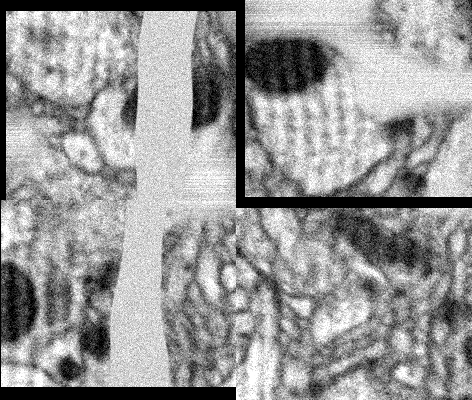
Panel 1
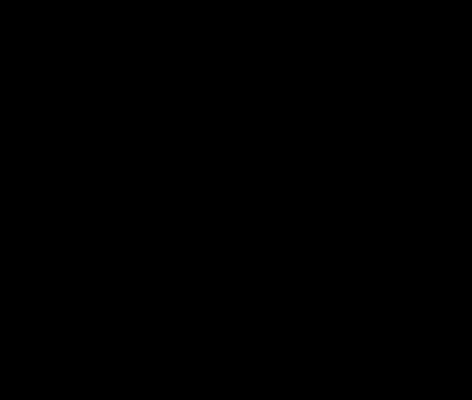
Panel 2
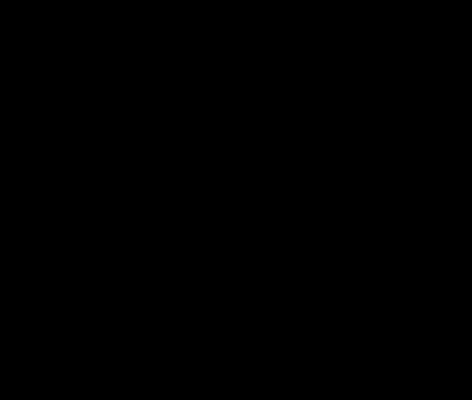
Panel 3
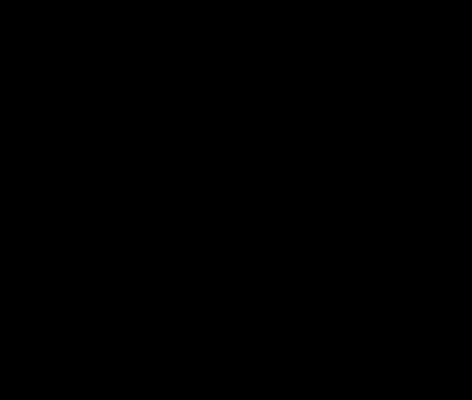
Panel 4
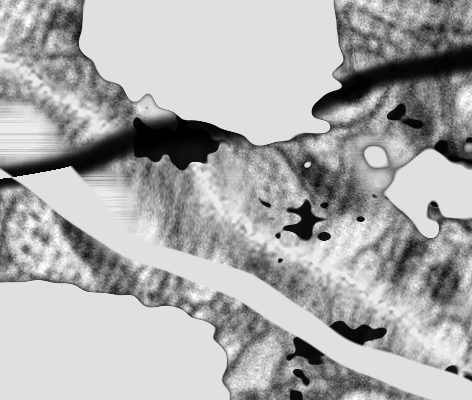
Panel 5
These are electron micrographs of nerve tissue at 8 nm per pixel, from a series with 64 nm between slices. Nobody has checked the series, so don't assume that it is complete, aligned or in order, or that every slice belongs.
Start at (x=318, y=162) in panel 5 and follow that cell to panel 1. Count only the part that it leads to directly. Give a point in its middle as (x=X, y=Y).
(x=382, y=177)

